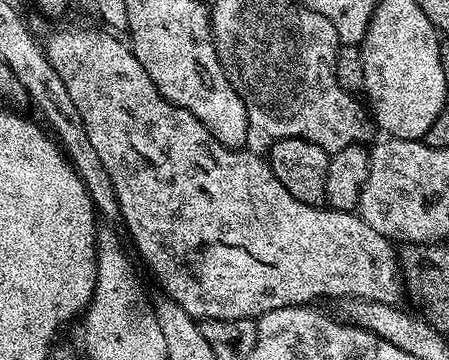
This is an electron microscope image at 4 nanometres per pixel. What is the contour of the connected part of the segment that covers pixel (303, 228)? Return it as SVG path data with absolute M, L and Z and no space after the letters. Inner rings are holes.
M72 24L69 28L60 28L48 36L48 41L43 41L43 50L48 56L54 70L58 72L62 82L65 83L66 91L70 94L70 100L78 108L82 123L86 128L87 137L94 146L95 153L102 160L110 182L113 183L114 193L118 198L118 206L121 207L123 227L128 227L136 248L140 251L142 259L148 263L150 271L156 275L158 283L164 287L163 295L172 299L178 306L192 316L197 322L205 320L256 320L262 314L279 308L299 308L320 302L323 296L344 296L353 300L369 300L370 302L382 302L383 304L399 305L400 295L405 295L404 277L400 270L400 257L398 248L393 241L387 240L378 230L370 230L370 226L356 212L339 212L327 206L317 206L298 202L278 178L274 178L274 170L268 165L263 155L255 156L249 150L239 148L227 148L190 114L190 110L182 110L174 106L150 82L150 74L142 70L138 58L134 58L131 47L119 35L98 28L79 28Z

